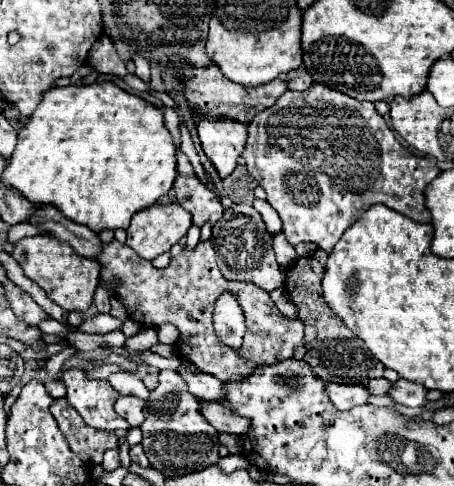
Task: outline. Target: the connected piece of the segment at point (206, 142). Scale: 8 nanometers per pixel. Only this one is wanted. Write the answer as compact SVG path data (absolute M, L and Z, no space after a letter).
M202 120L198 124L202 150L220 178L226 178L238 166L238 158L246 146L246 134L246 124L232 120Z

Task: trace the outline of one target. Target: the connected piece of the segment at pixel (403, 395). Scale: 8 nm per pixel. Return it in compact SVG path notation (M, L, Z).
M396 380L390 388L390 396L396 404L404 404L404 406L424 406L426 402L426 388L422 388L420 384L414 384L414 382L408 382L408 380Z

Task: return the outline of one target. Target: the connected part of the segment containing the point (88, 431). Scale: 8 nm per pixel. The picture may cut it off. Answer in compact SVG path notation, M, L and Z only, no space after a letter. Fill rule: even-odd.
M56 398L50 408L60 432L64 434L68 446L74 454L78 454L88 468L94 468L102 462L102 454L108 448L118 446L118 438L114 432L96 430L88 426L80 414L68 404L64 398Z

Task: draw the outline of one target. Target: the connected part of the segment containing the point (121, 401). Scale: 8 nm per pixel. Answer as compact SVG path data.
M120 396L114 404L116 414L124 416L128 420L130 427L140 427L145 420L144 417L144 400L136 396Z

